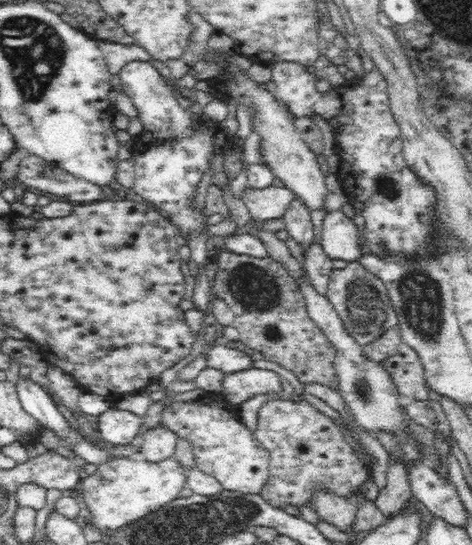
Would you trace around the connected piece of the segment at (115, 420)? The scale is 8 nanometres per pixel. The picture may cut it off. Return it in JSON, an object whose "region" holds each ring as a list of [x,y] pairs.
{"region":[[[113,406],[98,415],[98,434],[112,444],[133,444],[141,425],[140,416]]]}

